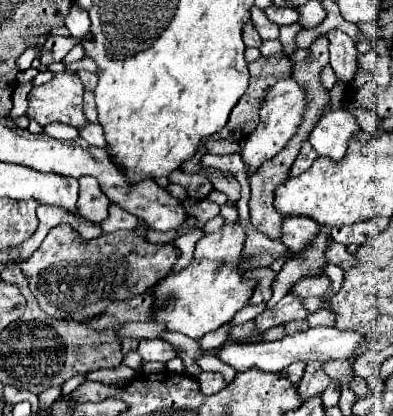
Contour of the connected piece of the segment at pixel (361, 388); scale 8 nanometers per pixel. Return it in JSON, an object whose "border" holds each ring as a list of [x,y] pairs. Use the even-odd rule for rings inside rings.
{"border":[[[353,376],[353,381],[349,383],[349,389],[353,393],[357,393],[357,397],[367,397],[369,395],[369,387],[367,387],[367,381],[365,379],[359,379],[357,376]]]}

